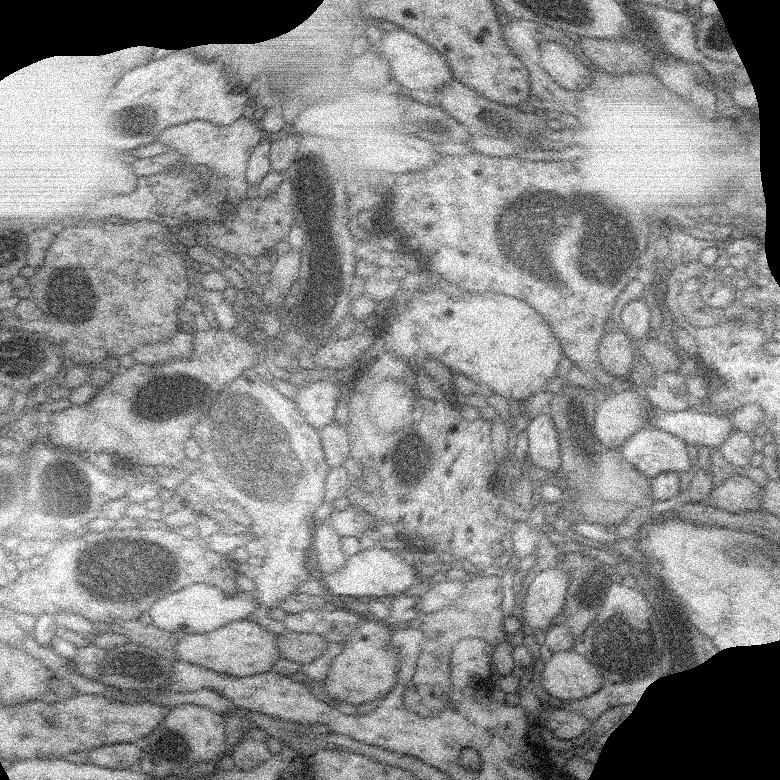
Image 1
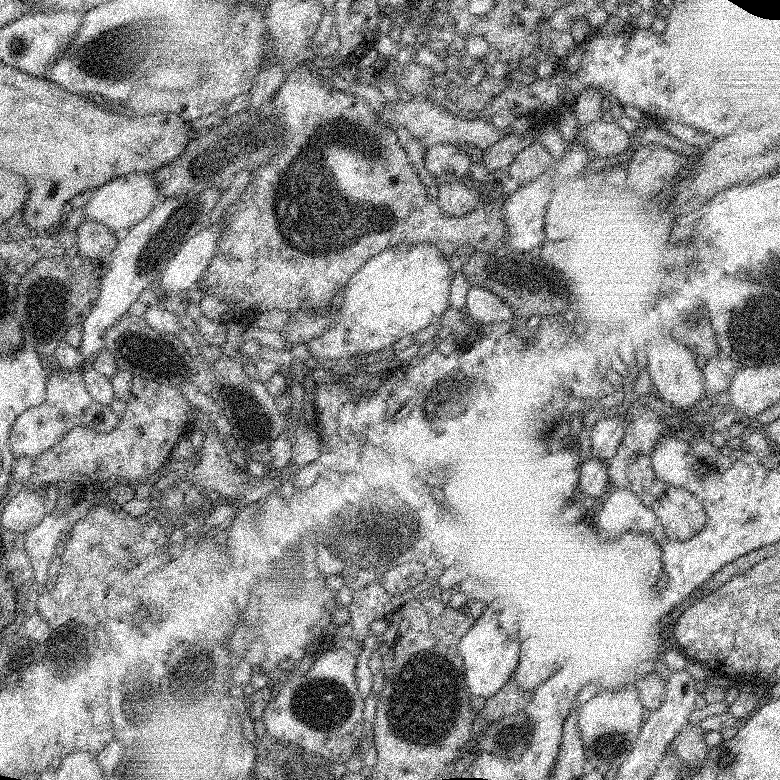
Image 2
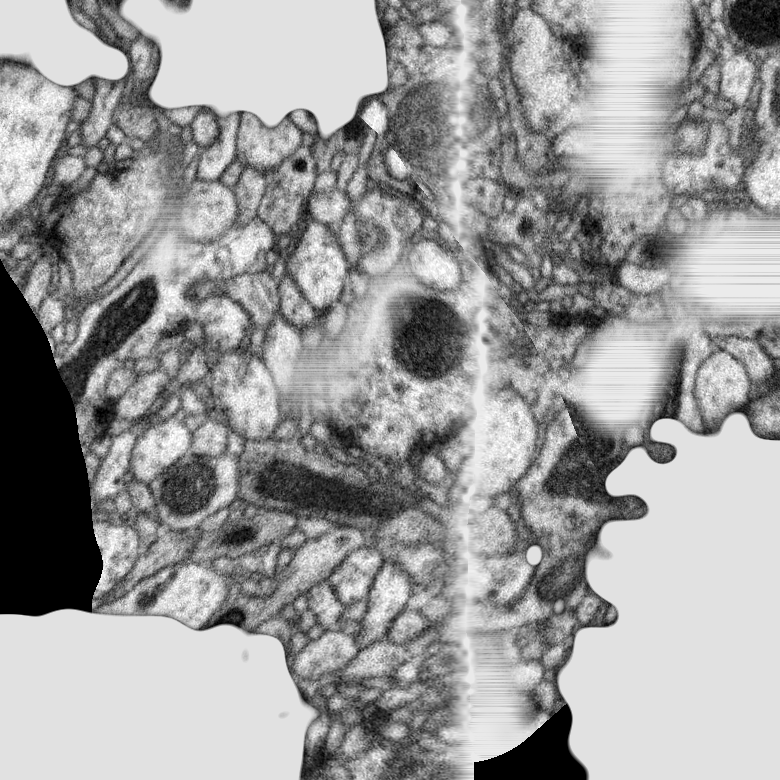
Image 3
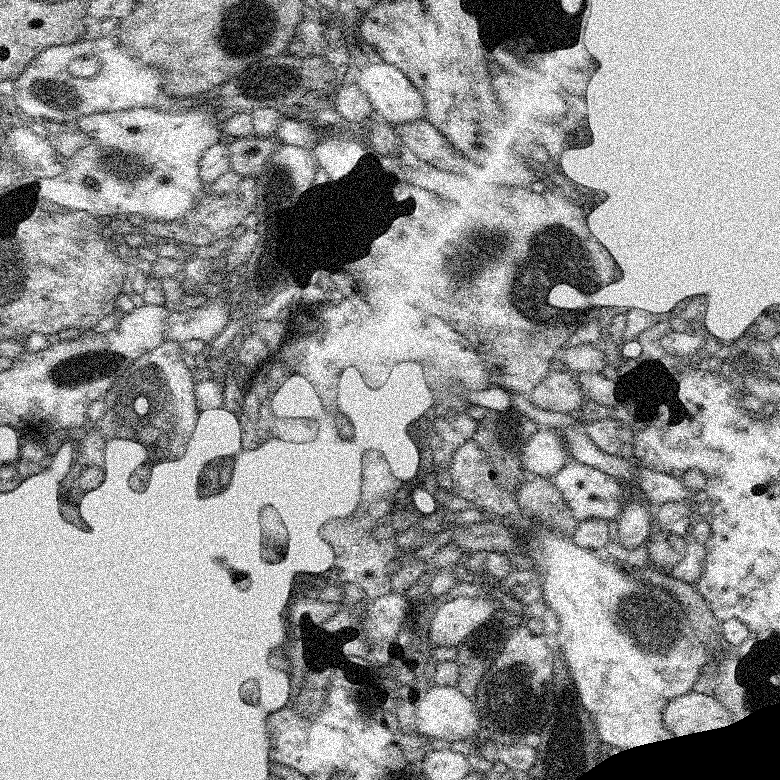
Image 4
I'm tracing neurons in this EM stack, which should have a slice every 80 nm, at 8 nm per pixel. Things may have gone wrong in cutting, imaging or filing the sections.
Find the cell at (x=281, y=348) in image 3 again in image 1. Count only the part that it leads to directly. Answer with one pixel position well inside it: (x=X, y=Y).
(x=444, y=593)

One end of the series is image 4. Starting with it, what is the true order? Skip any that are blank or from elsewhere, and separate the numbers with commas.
4, 1, 2, 3

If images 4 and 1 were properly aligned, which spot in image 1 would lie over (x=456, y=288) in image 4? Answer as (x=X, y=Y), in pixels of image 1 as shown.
(x=520, y=263)

